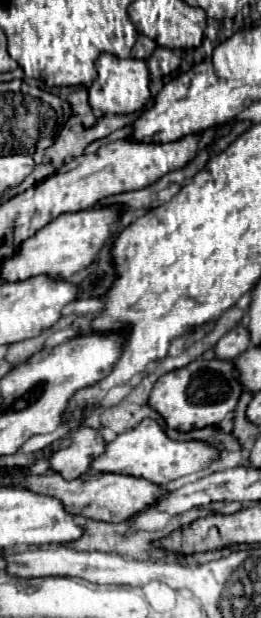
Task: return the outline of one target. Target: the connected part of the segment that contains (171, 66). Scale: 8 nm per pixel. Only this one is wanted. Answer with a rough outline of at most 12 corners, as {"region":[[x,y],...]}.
{"region":[[159,46],[147,60],[150,77],[163,78],[179,68],[173,50]]}

